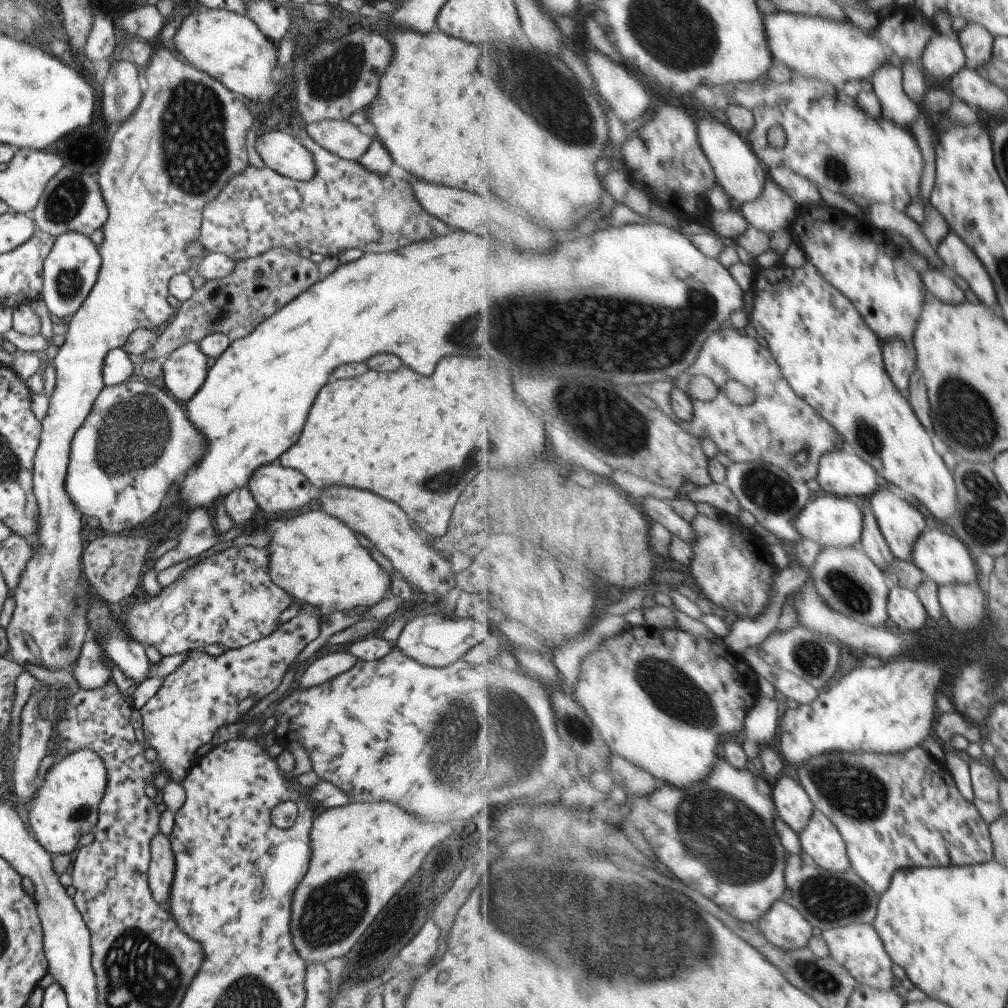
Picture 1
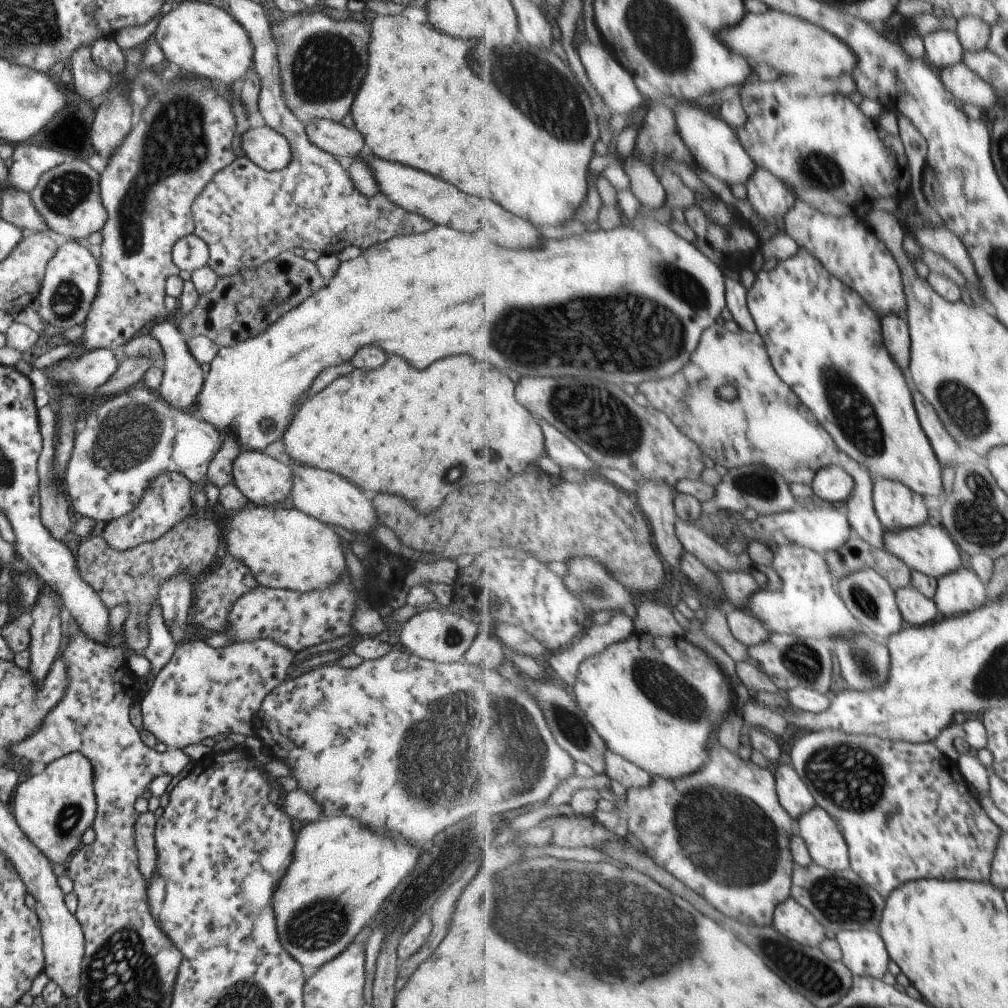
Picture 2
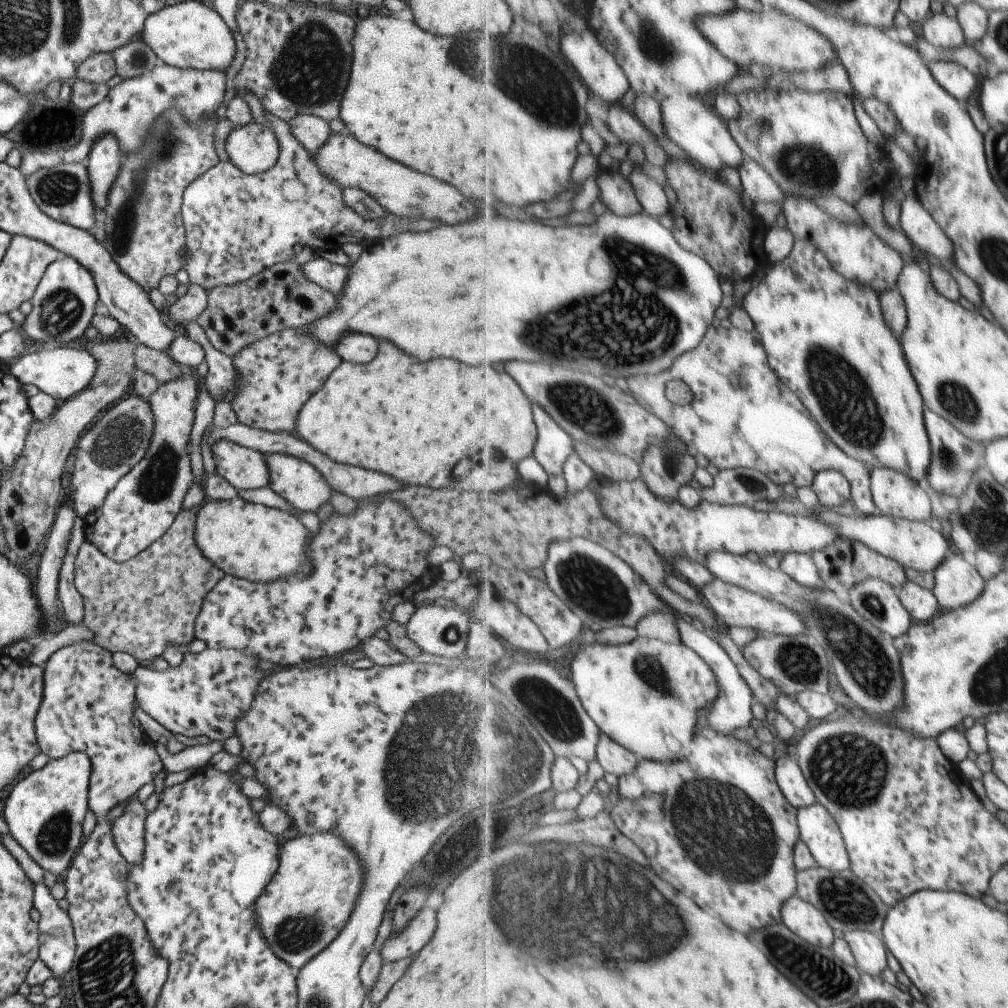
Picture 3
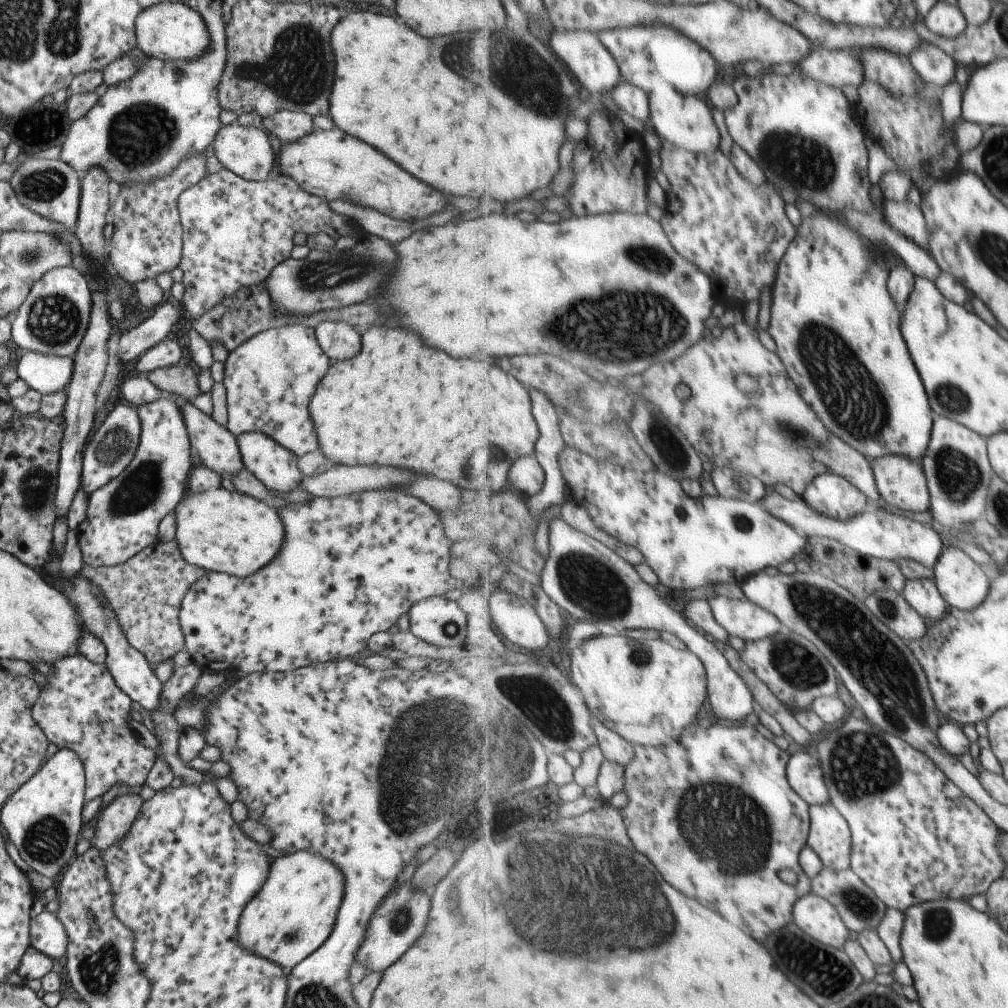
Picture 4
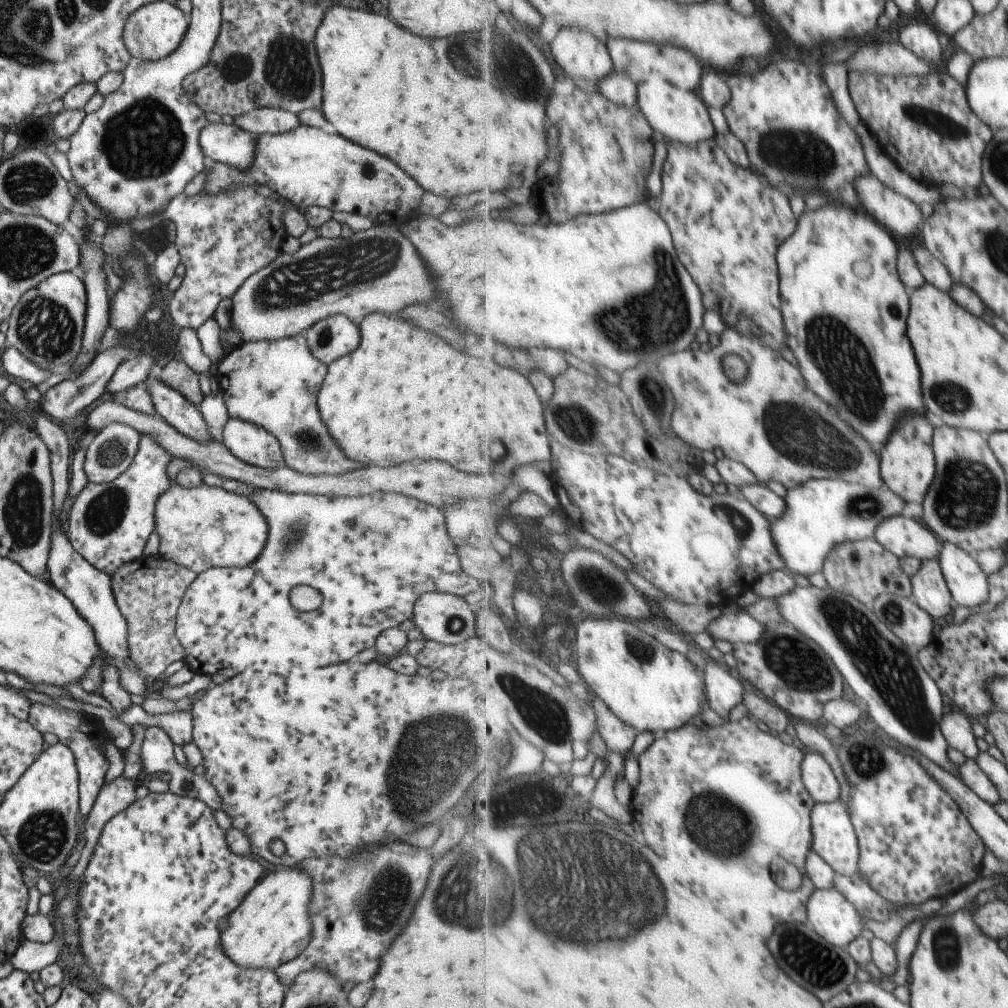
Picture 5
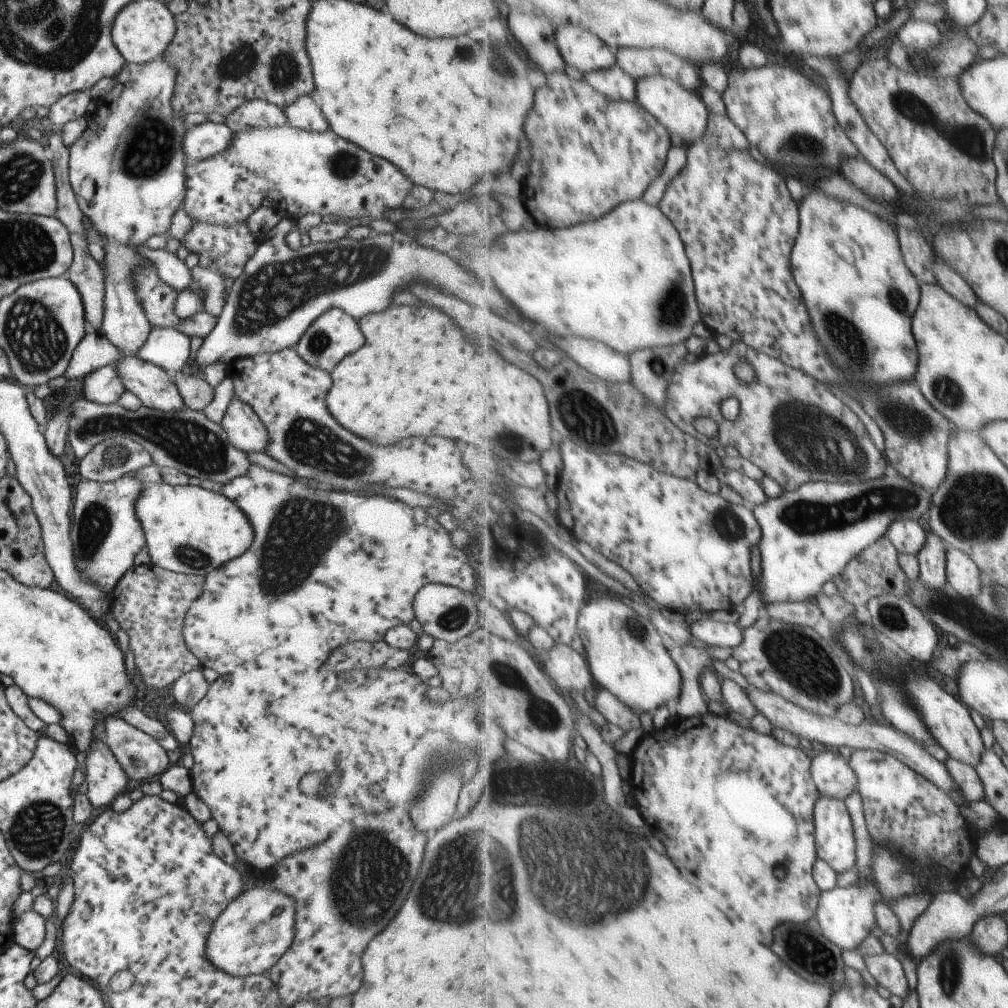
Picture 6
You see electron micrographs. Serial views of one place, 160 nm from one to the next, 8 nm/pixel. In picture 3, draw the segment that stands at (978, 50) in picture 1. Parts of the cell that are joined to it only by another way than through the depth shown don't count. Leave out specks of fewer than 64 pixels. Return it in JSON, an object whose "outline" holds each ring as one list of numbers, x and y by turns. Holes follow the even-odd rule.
{"outline":[[969,1,957,8,957,19,966,34,967,45,974,46,974,42,987,34,989,17,989,12,977,1]]}

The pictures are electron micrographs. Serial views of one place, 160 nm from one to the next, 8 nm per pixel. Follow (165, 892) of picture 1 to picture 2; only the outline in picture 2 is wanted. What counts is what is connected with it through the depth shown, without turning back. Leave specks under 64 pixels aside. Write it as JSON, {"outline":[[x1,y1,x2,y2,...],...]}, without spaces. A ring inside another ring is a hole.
{"outline":[[151,811,137,814,133,824,134,849,137,857,137,868,145,881,154,875,156,868,156,850,154,847,153,831,156,817]]}

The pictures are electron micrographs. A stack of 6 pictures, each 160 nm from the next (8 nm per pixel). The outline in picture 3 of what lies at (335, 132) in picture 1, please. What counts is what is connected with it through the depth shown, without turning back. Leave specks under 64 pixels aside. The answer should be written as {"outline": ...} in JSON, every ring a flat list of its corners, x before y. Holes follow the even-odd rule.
{"outline":[[301,113,285,122,291,136,310,154,319,150,331,134,329,125,312,114]]}

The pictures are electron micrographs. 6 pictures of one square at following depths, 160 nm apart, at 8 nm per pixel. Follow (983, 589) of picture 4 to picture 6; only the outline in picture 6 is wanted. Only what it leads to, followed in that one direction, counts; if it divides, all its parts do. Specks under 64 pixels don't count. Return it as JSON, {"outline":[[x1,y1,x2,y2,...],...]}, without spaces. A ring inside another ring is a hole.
{"outline":[[955,548,948,549,946,555,946,568,948,582,963,596,975,596,983,588,981,582,979,582,979,576,981,576,980,568,975,564,975,561,972,558,969,558,962,550]]}

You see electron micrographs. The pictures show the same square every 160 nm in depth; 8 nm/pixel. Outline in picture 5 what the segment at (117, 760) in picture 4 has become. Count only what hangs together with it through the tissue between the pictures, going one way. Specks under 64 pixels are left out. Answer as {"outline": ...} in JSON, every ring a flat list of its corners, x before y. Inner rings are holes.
{"outline":[[39,703,32,704,28,708,28,721,42,735,45,732,55,734,58,742,67,745,73,753,78,774,78,812,80,815,86,815,97,796,99,787,104,782,103,776,108,764,99,749,99,744,109,740,109,734,99,722,93,722,93,719,89,720,87,717,83,718,79,712,63,710,63,708,54,709]]}

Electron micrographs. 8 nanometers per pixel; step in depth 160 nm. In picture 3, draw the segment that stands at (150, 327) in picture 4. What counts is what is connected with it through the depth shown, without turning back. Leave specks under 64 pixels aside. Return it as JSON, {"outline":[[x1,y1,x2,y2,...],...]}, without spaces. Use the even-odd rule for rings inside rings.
{"outline":[[189,284,182,297,170,302,165,308,166,322,170,325,182,324,182,322,197,321,206,305,206,292,199,286]]}

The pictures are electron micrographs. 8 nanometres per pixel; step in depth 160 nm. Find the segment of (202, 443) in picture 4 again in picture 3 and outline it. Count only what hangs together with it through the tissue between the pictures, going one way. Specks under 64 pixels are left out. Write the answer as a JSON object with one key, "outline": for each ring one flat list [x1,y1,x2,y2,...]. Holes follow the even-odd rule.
{"outline":[[219,439,210,446,214,472,236,490,257,490,268,483,267,467,258,452]]}

